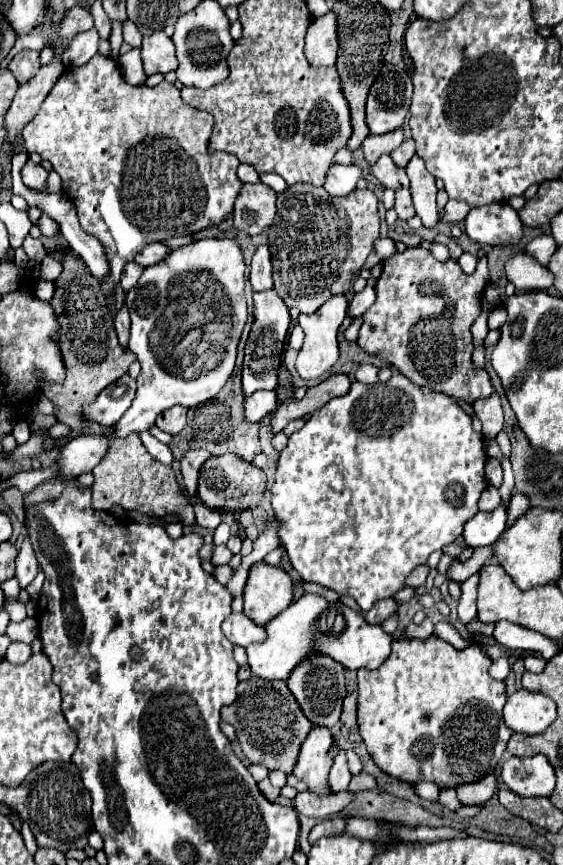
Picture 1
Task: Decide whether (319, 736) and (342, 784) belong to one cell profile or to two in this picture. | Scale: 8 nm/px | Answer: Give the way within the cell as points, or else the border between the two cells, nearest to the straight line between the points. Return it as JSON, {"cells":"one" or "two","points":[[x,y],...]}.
{"cells":"two","points":[[333,791],[333,789],[330,787],[330,784],[328,783],[328,779],[330,769],[332,768],[335,759],[336,749]]}

